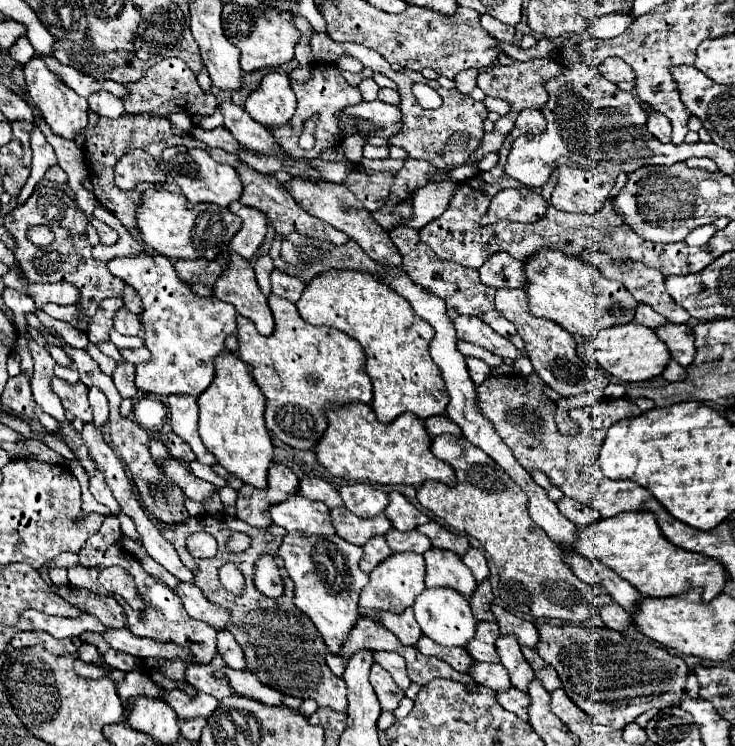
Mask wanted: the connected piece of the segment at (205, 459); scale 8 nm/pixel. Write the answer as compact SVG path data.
M173 394L167 398L169 404L169 422L175 434L185 438L185 442L191 446L191 450L197 454L197 462L205 466L217 464L215 456L203 446L199 432L197 432L197 398L187 394Z

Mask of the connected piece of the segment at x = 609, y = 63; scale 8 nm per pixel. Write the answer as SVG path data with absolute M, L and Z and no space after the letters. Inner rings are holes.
M607 58L603 64L597 68L609 82L619 84L619 82L633 82L635 74L633 70L621 60L621 58Z

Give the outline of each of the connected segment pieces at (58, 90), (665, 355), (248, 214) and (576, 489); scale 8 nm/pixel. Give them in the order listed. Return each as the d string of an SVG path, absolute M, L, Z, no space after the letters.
M33 58L23 68L23 74L27 82L27 94L31 96L31 100L37 104L37 108L45 116L45 122L49 124L51 132L67 140L75 140L75 136L87 128L87 110L89 110L87 100L75 94L69 86L65 86L53 72L49 72L41 58Z
M629 322L623 326L611 326L587 342L589 356L599 362L611 376L623 382L645 382L657 378L671 360L669 348L657 338L657 334L641 324Z
M237 200L237 202L229 204L229 210L243 220L243 226L235 234L235 238L225 248L221 248L226 264L229 262L231 253L237 253L246 259L251 258L260 248L261 242L265 240L265 234L267 234L265 214L257 212L257 208L245 206Z
M505 374L505 376L489 376L479 388L479 410L487 420L493 422L495 430L503 438L503 442L513 450L513 456L523 468L537 468L545 472L553 486L557 486L565 496L589 504L595 508L601 518L617 516L621 512L639 510L641 504L651 498L649 490L637 486L637 482L625 480L609 480L601 474L601 466L597 466L597 454L601 452L605 434L609 426L621 418L639 416L641 410L631 400L603 400L595 406L571 408L569 416L581 426L575 436L563 436L555 426L555 410L557 404L545 396L543 382L537 374L521 376L521 374Z

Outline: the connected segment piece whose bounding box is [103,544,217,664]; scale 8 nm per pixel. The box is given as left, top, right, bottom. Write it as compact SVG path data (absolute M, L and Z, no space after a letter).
M119 544L109 546L107 552L105 552L105 558L103 558L103 566L113 566L113 564L123 566L123 568L135 578L137 590L141 592L141 596L143 596L145 602L147 602L147 610L145 610L145 612L135 612L135 610L131 610L131 606L127 606L127 602L125 602L123 608L125 608L125 616L127 616L127 626L129 626L129 630L131 630L133 634L137 634L137 636L151 636L151 638L155 638L155 640L175 642L175 644L179 644L179 646L185 646L185 648L189 648L189 650L195 654L197 662L205 662L205 664L208 664L217 651L217 632L211 628L209 624L193 620L193 618L185 612L185 608L181 606L181 598L177 598L177 594L175 594L169 586L165 586L165 584L161 584L159 580L155 580L153 576L149 576L129 552L123 552L123 550L121 550Z

